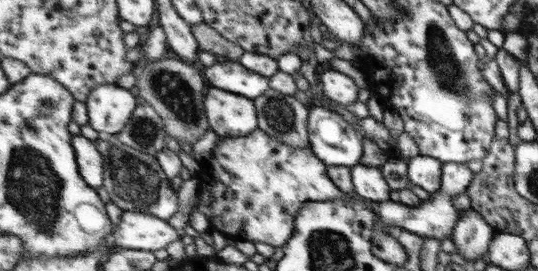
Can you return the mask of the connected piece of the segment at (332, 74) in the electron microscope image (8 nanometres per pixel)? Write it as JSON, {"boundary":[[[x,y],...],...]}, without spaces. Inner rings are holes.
{"boundary":[[[327,70],[318,79],[327,97],[340,105],[352,105],[360,97],[360,87],[352,77],[336,70]]]}

